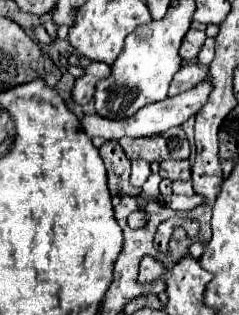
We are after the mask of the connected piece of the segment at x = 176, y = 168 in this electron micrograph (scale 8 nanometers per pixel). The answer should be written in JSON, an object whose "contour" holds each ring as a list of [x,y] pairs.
{"contour":[[[188,160],[160,162],[160,176],[170,180],[190,180],[190,162]]]}

